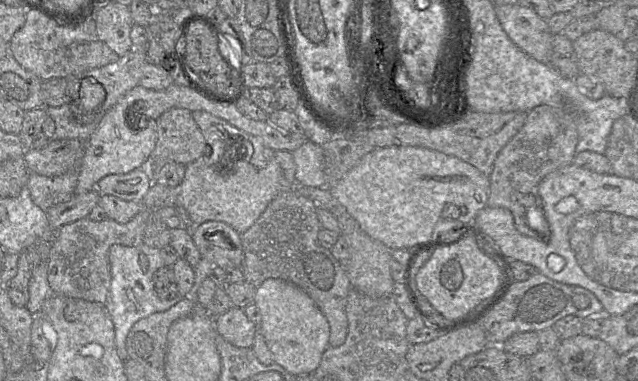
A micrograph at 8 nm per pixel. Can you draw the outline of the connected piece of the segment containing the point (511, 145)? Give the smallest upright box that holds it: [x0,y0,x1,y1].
[487,105,578,241]

